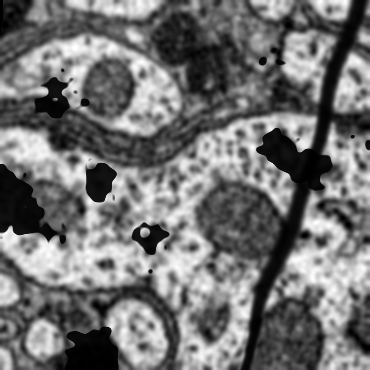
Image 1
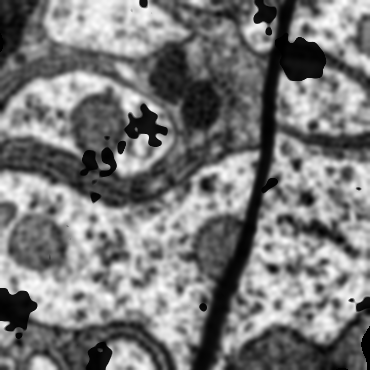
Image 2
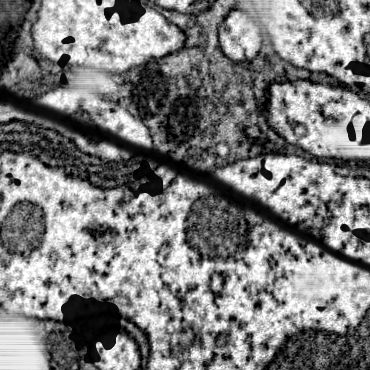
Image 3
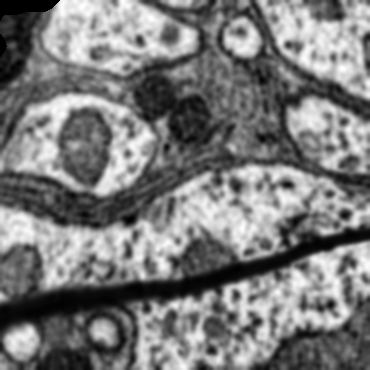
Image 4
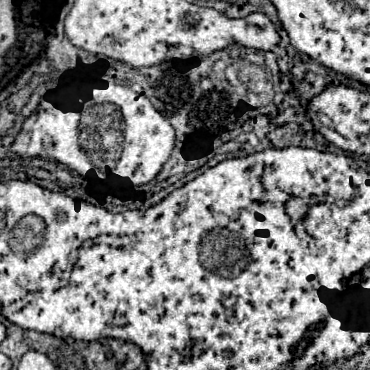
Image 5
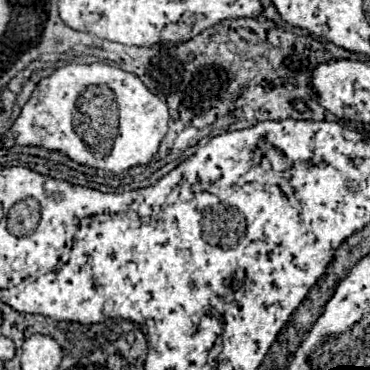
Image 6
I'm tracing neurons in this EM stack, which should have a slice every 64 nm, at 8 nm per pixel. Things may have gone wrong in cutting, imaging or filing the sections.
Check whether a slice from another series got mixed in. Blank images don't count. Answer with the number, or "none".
none

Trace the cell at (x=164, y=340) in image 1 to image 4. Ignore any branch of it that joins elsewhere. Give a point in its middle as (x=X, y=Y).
(x=104, y=333)

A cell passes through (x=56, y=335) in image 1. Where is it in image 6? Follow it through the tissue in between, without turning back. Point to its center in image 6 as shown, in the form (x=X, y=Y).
(x=42, y=355)

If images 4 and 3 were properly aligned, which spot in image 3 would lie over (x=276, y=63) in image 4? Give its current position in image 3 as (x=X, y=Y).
(x=269, y=62)

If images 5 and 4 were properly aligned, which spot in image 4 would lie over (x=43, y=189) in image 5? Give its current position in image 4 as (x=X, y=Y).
(x=30, y=218)

